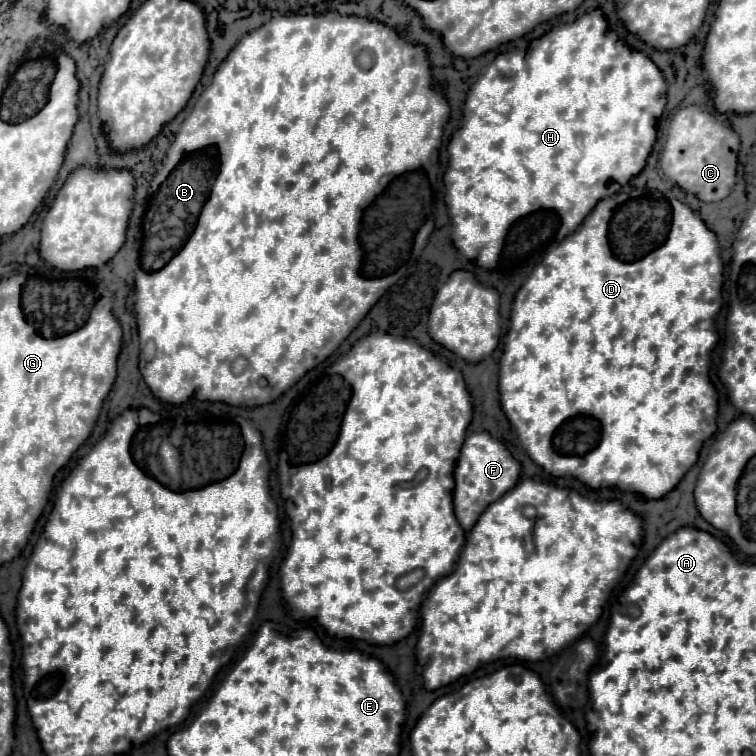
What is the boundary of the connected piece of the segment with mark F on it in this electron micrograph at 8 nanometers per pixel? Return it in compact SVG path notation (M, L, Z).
M472 433L464 445L454 471L456 489L454 489L454 513L464 531L470 531L478 521L480 513L494 501L498 501L504 493L508 493L520 477L520 463L512 457L508 447L494 439L490 433Z

